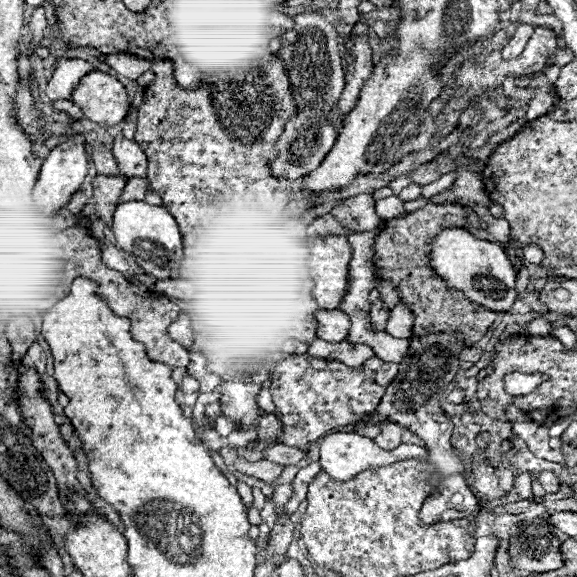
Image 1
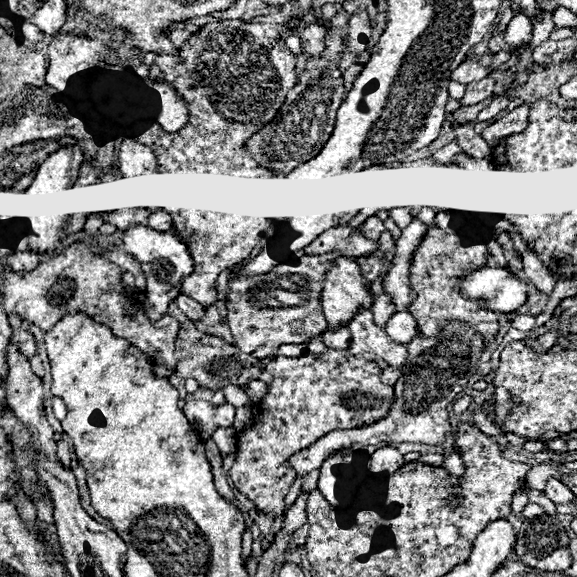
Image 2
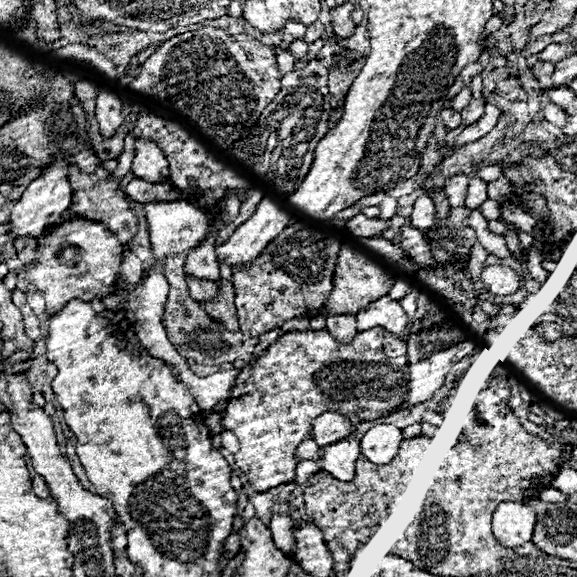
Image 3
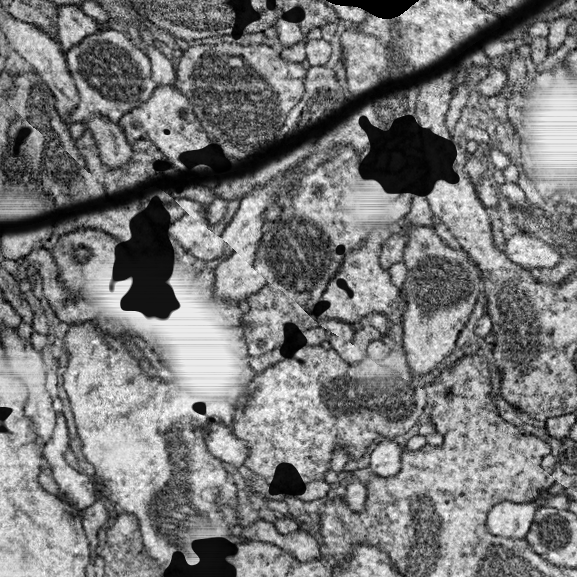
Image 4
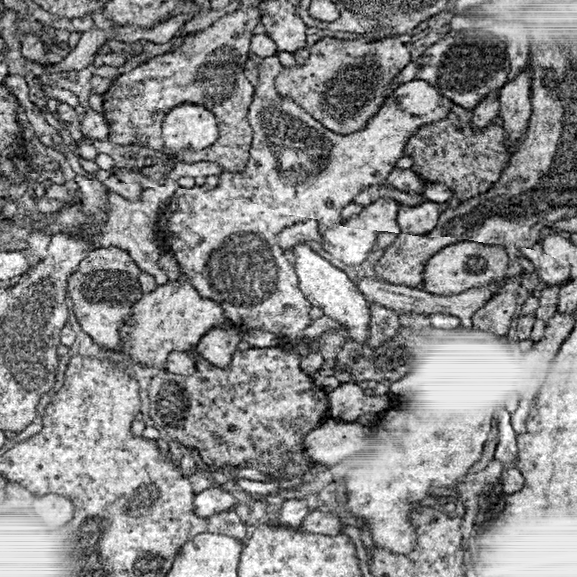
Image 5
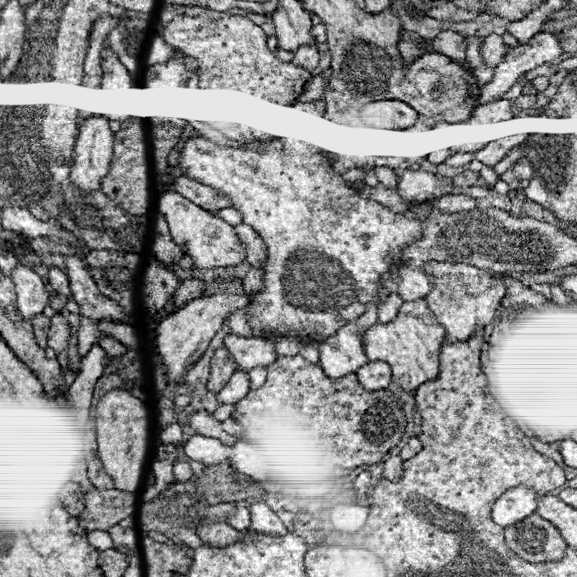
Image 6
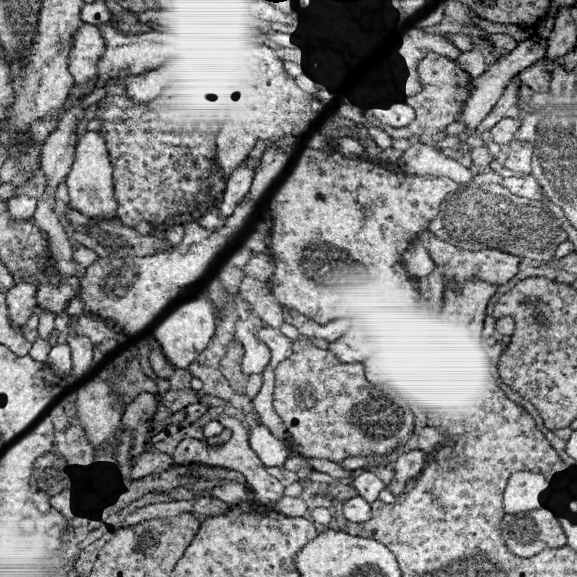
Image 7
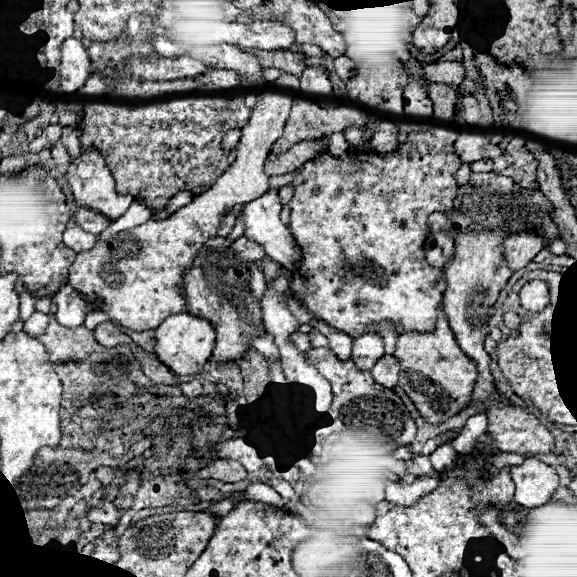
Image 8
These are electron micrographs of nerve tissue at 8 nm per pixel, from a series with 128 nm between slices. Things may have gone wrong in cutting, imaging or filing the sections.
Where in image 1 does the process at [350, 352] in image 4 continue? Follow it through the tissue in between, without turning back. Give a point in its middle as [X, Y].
[333, 325]

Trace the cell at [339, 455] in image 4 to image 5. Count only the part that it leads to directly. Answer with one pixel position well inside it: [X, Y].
[251, 474]

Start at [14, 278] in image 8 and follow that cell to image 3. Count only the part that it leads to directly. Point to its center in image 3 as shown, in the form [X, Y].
[47, 199]

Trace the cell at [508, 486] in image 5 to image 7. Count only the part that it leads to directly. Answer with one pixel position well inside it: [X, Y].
[52, 473]

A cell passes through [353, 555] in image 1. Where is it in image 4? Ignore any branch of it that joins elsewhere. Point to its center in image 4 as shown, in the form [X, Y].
[430, 519]

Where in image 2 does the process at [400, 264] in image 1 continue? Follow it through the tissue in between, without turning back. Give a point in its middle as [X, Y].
[433, 273]

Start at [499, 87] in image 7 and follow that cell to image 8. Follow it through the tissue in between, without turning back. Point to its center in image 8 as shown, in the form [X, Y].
[472, 145]

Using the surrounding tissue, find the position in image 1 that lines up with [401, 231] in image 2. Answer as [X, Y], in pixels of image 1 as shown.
[400, 213]

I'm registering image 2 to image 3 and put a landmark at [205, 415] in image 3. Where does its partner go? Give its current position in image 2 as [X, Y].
[207, 442]

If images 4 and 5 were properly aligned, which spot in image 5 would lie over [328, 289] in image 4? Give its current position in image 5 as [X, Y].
[222, 303]

